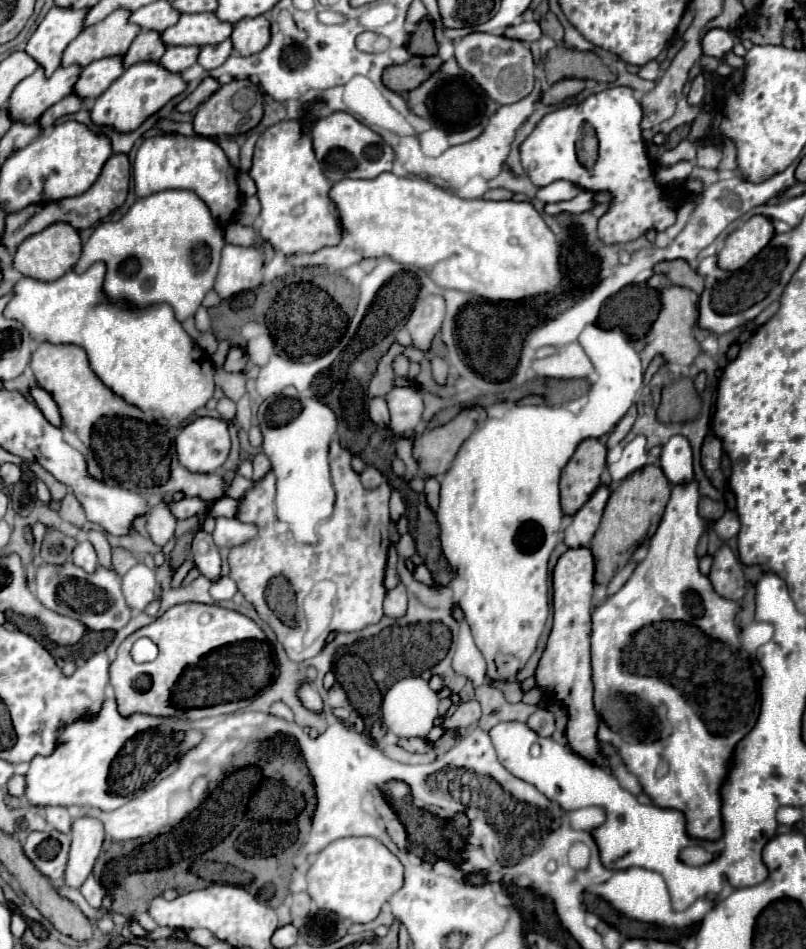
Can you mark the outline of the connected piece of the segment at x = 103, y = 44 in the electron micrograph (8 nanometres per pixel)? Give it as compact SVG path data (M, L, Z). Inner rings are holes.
M119 7L113 13L109 13L101 23L85 27L77 35L77 39L73 39L67 45L61 65L67 67L79 63L81 67L85 67L101 57L127 53L131 41L141 31L141 27L129 23L129 15L131 15L129 9Z

